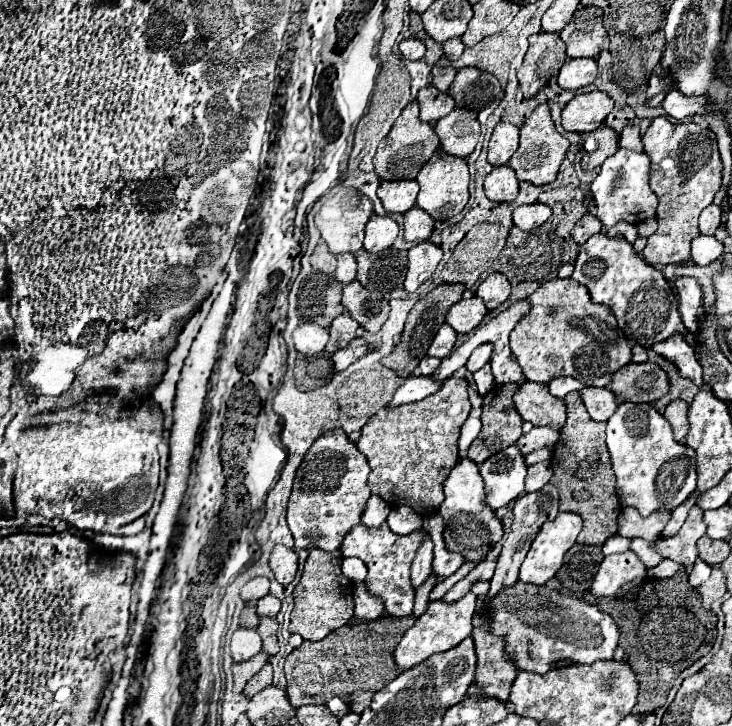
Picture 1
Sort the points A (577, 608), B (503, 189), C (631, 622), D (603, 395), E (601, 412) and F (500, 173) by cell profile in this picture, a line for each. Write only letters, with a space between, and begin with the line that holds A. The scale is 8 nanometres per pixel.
A
B F
C
D E

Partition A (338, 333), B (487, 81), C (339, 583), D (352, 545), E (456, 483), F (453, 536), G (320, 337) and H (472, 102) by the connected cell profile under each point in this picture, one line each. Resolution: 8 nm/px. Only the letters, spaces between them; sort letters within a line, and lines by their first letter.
A
B H
C
D
E F
G

